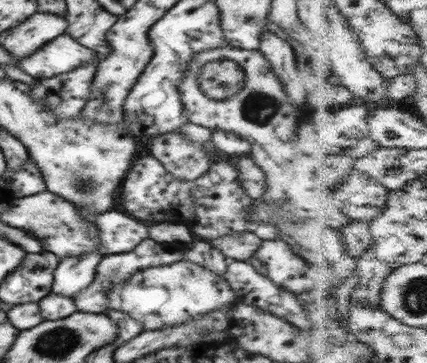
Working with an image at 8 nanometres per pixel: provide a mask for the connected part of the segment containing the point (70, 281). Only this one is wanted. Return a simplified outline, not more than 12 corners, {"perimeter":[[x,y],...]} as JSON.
{"perimeter":[[99,251],[65,258],[51,293],[75,297],[95,279]]}

